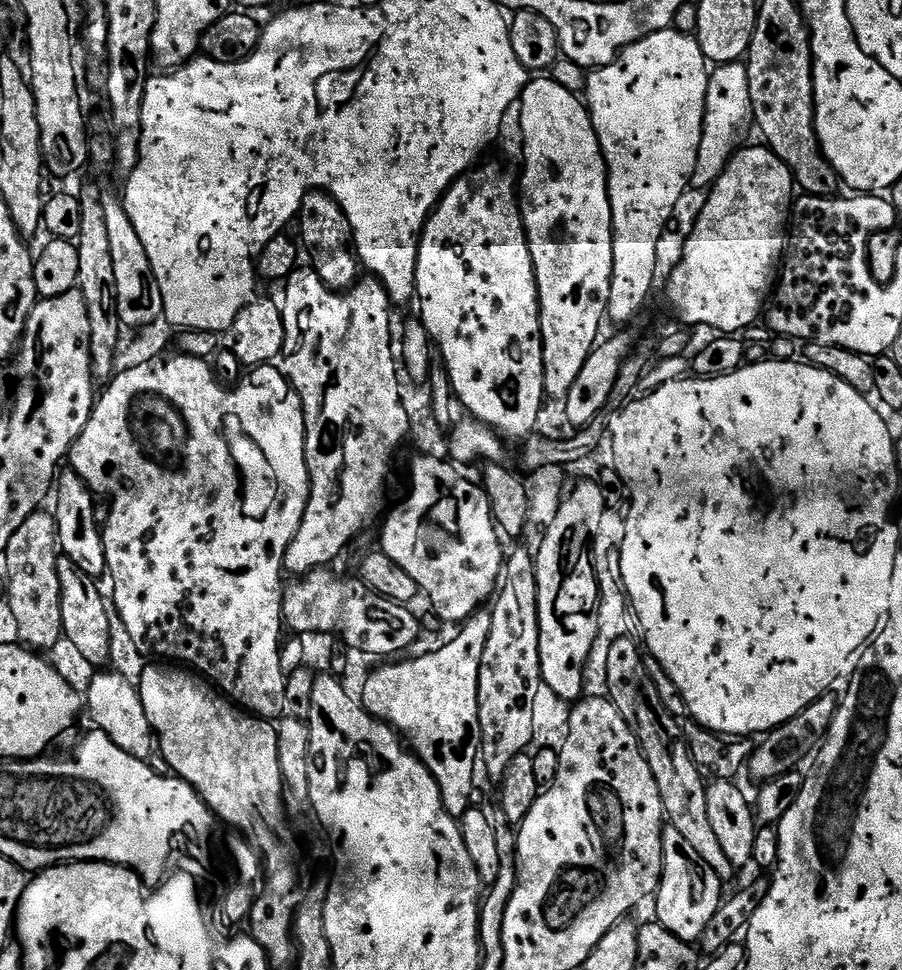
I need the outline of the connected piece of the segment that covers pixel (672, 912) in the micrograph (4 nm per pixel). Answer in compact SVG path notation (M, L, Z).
M665 827L664 877L660 880L660 887L654 897L655 919L659 924L678 938L689 942L699 941L721 906L720 887L720 875L706 862L702 862L698 850L694 850L694 846L690 846L690 842L686 842L686 838L682 838L676 828Z

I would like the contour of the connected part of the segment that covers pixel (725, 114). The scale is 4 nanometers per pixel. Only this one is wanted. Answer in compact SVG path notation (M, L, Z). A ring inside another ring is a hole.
M747 63L722 64L711 69L706 90L706 110L704 111L704 133L698 150L698 162L694 166L690 184L693 189L711 189L722 174L722 170L737 151L736 139L744 128L744 123L752 120L750 102L750 74Z

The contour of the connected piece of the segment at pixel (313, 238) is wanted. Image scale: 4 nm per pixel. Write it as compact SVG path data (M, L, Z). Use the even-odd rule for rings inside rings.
M324 190L308 192L300 207L299 218L302 224L300 240L305 249L308 247L312 251L311 267L316 269L324 285L337 290L351 288L358 280L358 257L352 249L352 227L338 201Z

